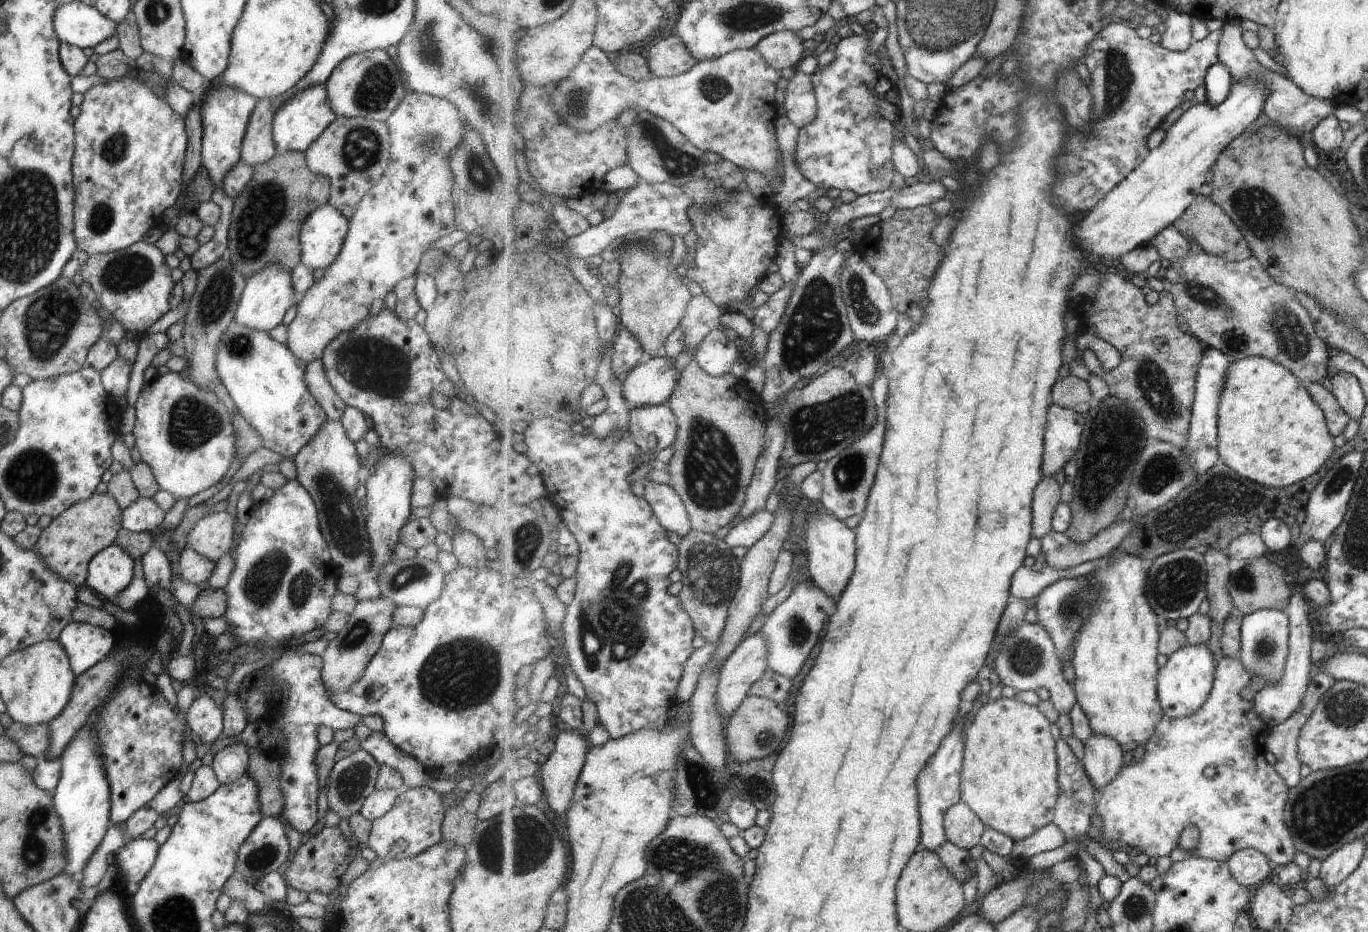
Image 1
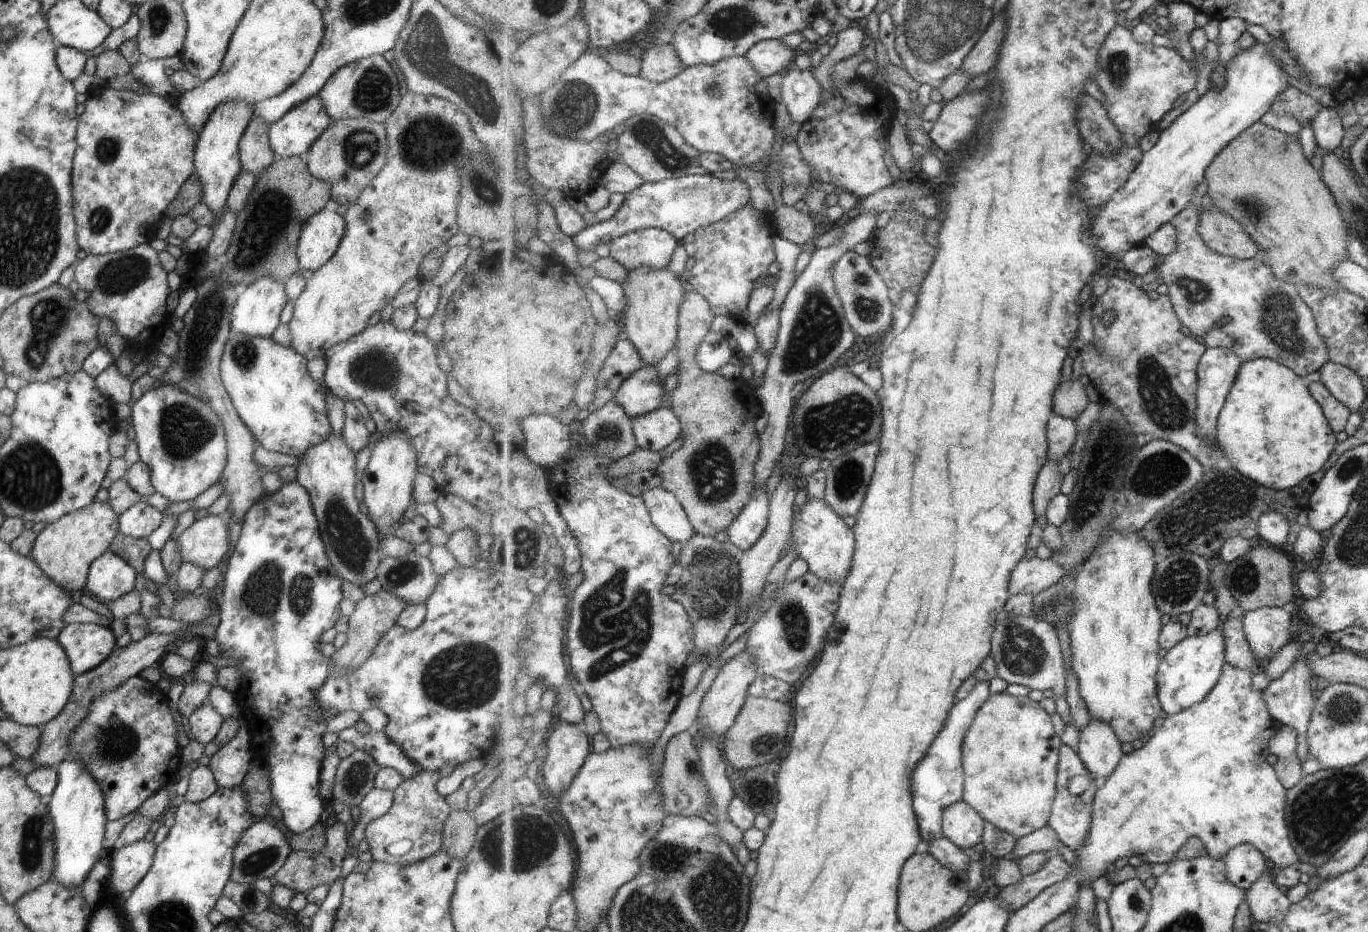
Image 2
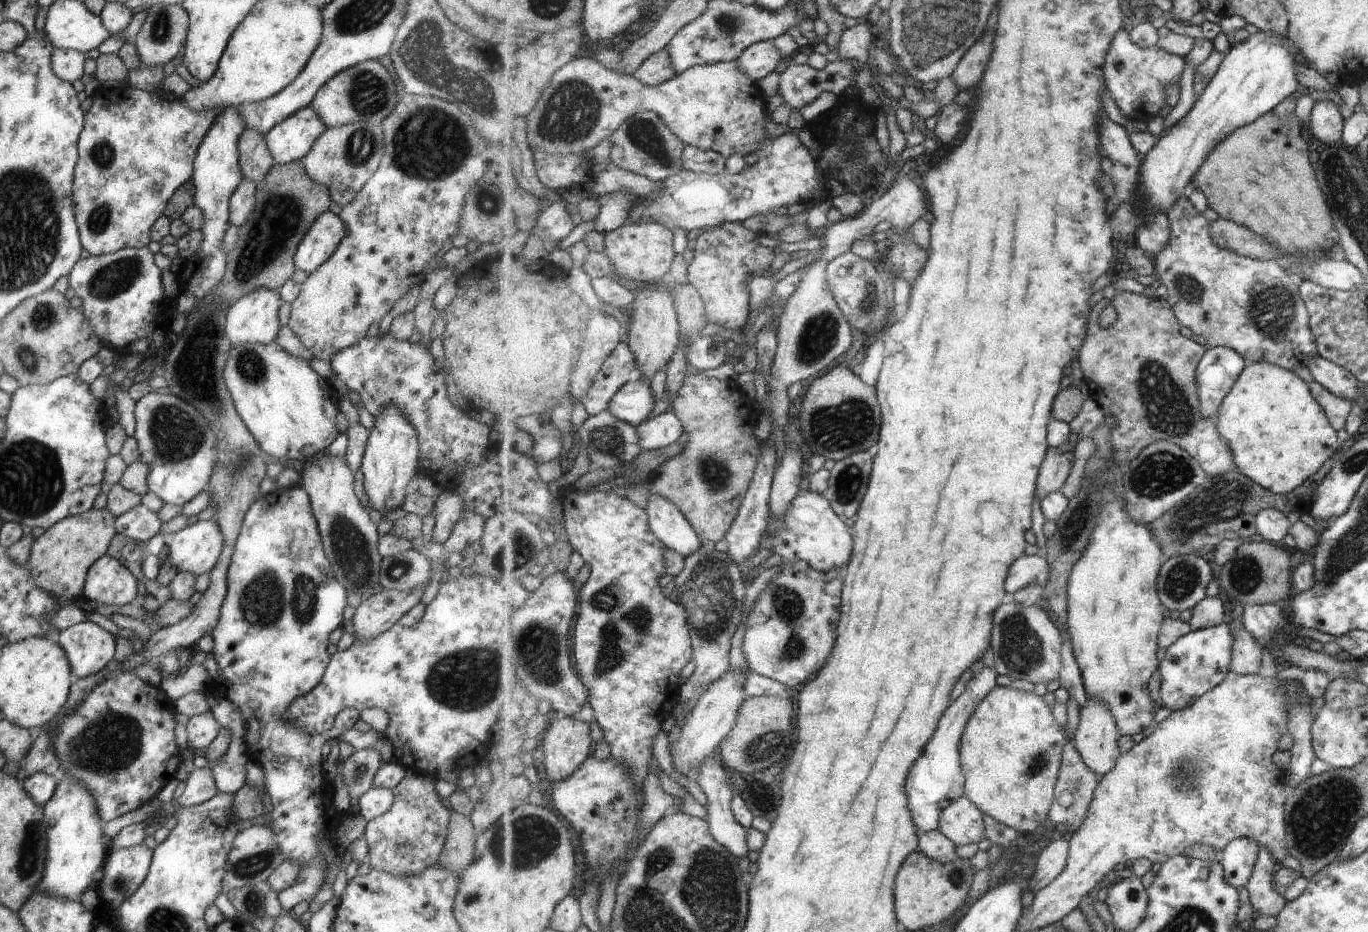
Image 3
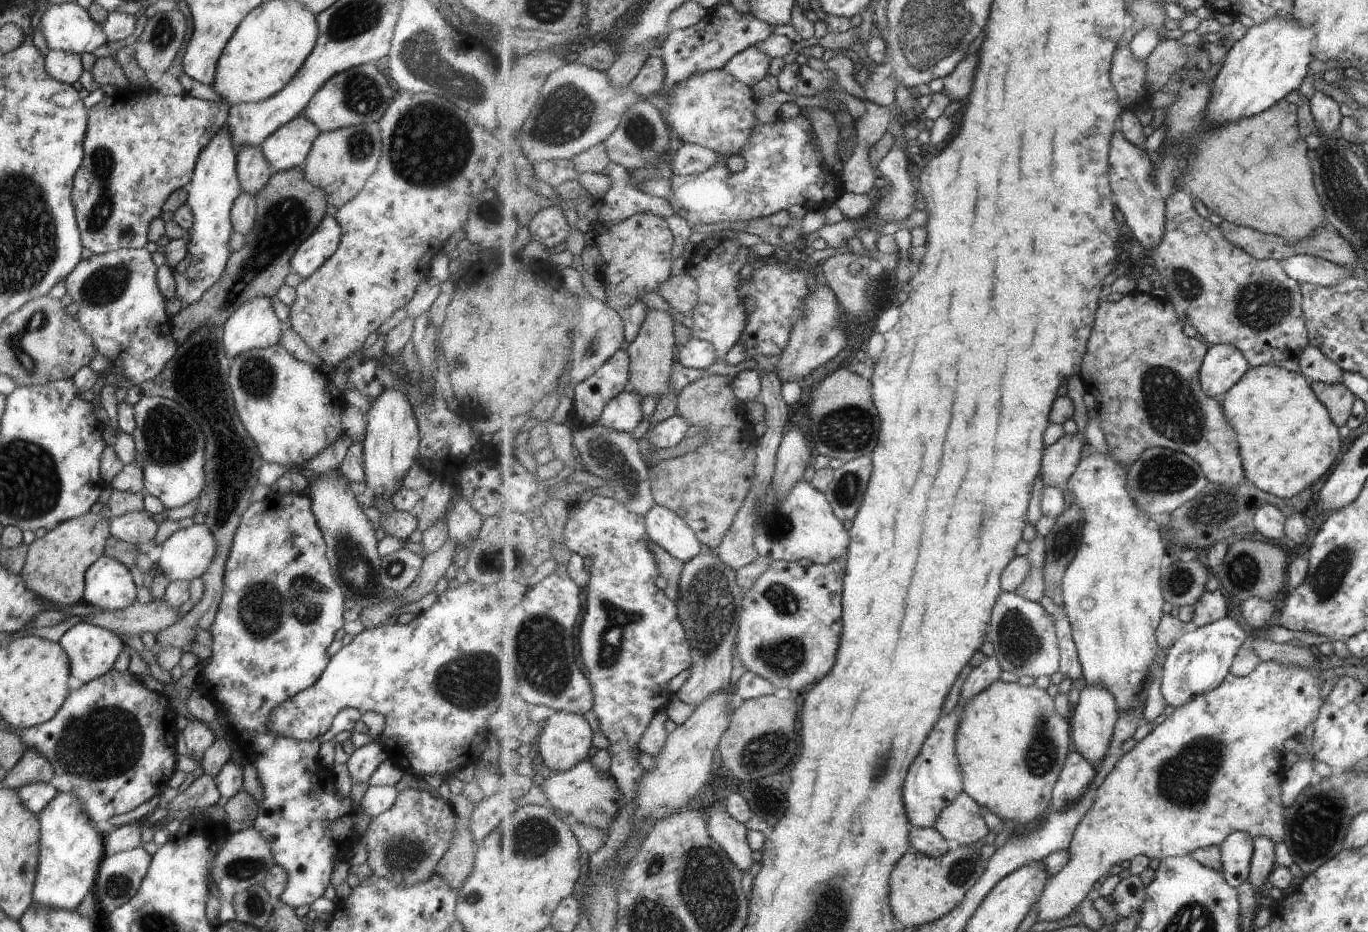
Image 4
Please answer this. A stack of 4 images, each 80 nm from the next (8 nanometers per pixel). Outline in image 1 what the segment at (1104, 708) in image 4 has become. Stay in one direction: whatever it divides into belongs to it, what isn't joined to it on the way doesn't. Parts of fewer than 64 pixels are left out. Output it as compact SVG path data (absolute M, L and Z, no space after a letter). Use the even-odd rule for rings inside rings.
M1095 735L1084 745L1085 772L1097 790L1111 784L1124 767L1122 746L1111 737Z

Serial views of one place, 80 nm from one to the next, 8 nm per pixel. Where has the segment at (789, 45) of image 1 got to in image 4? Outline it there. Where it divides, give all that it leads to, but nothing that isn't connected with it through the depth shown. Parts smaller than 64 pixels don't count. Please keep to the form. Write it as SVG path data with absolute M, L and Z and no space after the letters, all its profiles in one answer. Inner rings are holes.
M752 46L734 56L725 67L737 80L753 88L768 75L771 60L773 57L764 50Z

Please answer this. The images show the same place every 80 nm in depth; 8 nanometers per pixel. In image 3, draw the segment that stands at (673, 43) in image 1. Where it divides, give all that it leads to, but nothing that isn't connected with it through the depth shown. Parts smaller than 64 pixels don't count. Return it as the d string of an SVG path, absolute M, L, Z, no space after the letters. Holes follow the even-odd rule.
M665 49L652 54L634 75L647 86L659 86L677 76L671 55Z

